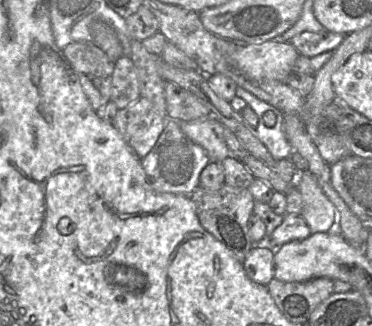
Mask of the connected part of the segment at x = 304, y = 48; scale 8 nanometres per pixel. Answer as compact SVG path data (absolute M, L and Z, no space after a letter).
M331 31L303 32L289 42L299 54L312 58L326 51L335 51L343 42L345 34Z

